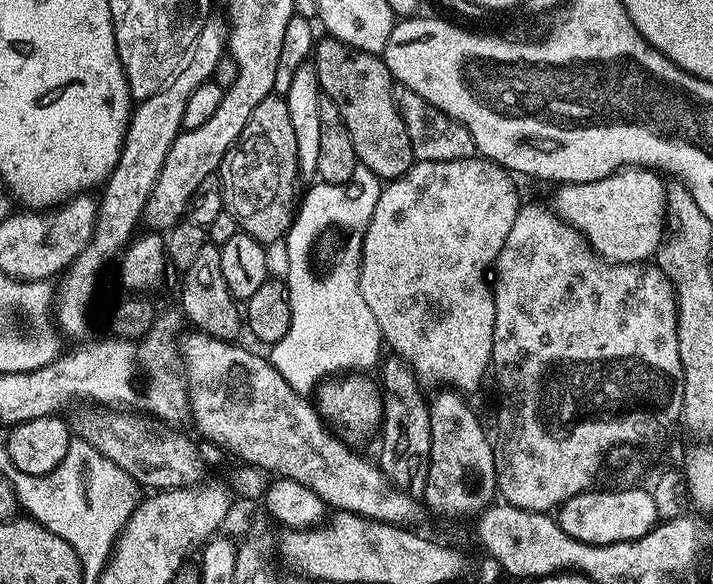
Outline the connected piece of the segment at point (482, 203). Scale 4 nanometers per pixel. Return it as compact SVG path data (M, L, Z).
M477 154L470 158L462 158L461 160L450 160L448 162L426 162L425 160L416 160L413 163L412 169L406 174L396 177L395 180L389 180L380 189L380 197L378 198L378 206L374 206L374 214L370 218L367 228L363 229L362 236L362 251L360 254L360 289L362 290L362 298L366 298L366 306L370 306L370 310L374 314L374 318L380 327L380 335L383 343L392 347L391 351L395 355L400 356L407 362L409 366L416 372L416 376L420 379L421 385L429 386L428 384L442 384L438 386L447 386L449 389L455 390L461 394L469 394L468 392L476 392L480 388L480 383L484 380L484 375L489 375L490 365L492 363L492 347L494 346L494 318L496 317L496 297L493 289L484 281L484 275L489 275L490 269L496 263L496 256L502 250L502 246L506 242L506 234L510 234L510 226L514 226L514 218L519 214L522 207L522 199L516 193L516 184L513 173L507 168L503 168L500 164L496 164L493 160L487 160L483 156Z

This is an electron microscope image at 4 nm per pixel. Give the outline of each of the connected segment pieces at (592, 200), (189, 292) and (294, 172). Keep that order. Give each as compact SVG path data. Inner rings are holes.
M622 168L612 175L581 184L559 185L559 213L589 237L607 258L619 264L648 262L665 239L664 219L670 216L668 193L661 173L650 168Z
M207 242L195 255L194 262L182 272L184 281L180 284L180 301L178 307L184 313L187 323L195 331L204 332L216 340L229 342L237 339L242 330L242 308L232 297L226 286L226 278L222 278L222 258L220 245Z
M273 94L267 96L266 98L262 98L262 102L258 102L258 106L254 106L254 110L250 114L250 122L246 122L246 126L242 130L242 134L238 137L238 139L236 139L236 143L232 145L232 148L228 152L224 163L221 164L218 169L218 175L220 177L220 183L224 189L225 209L230 214L234 214L239 231L250 234L254 239L256 239L256 241L259 242L259 244L263 244L265 246L272 246L272 243L274 243L275 240L276 243L283 241L292 226L292 220L298 213L298 194L296 196L296 191L299 190L300 183L302 183L300 166L298 162L298 142L294 140L294 125L290 122L290 110L286 106L283 95Z

